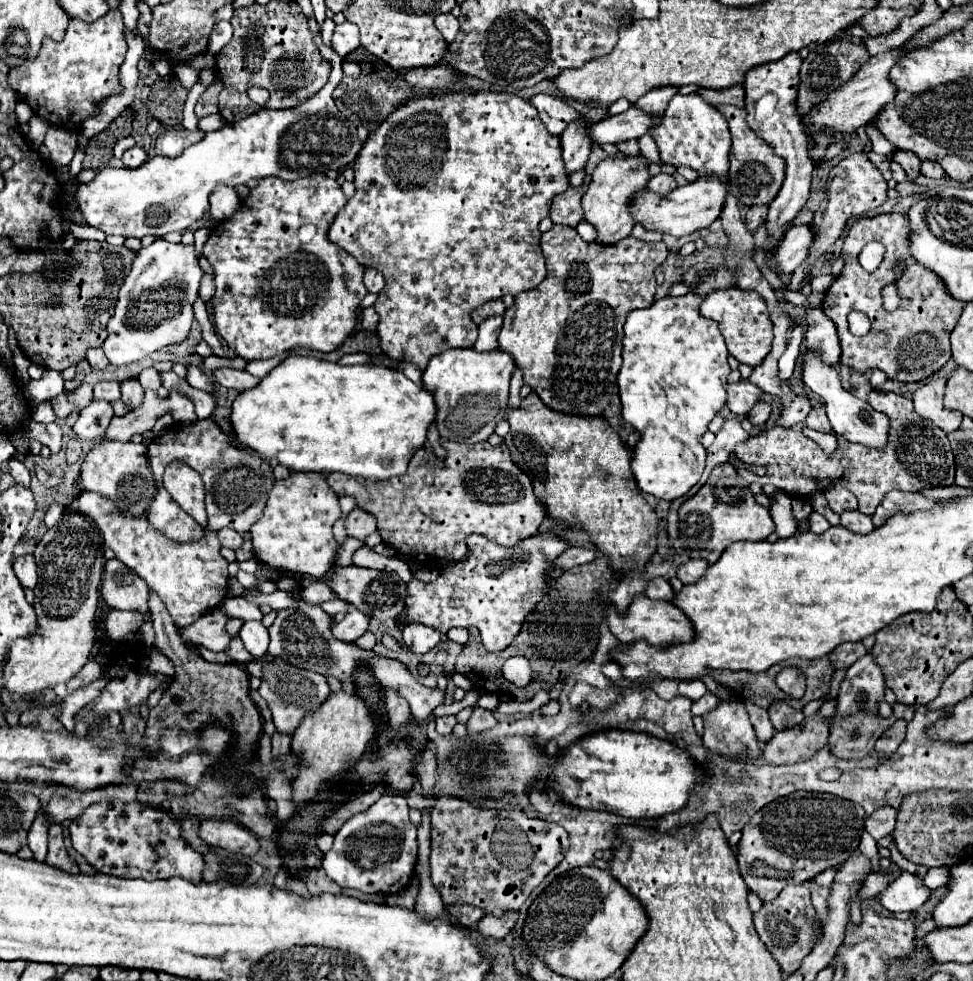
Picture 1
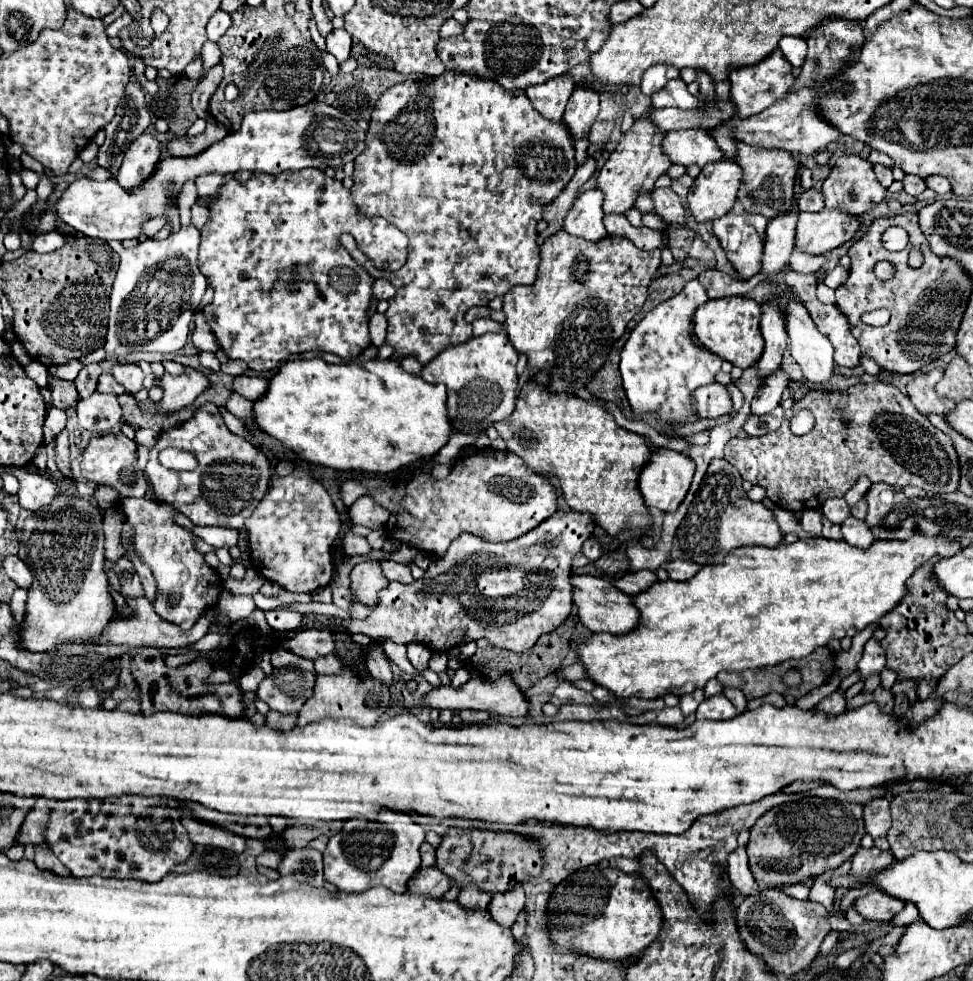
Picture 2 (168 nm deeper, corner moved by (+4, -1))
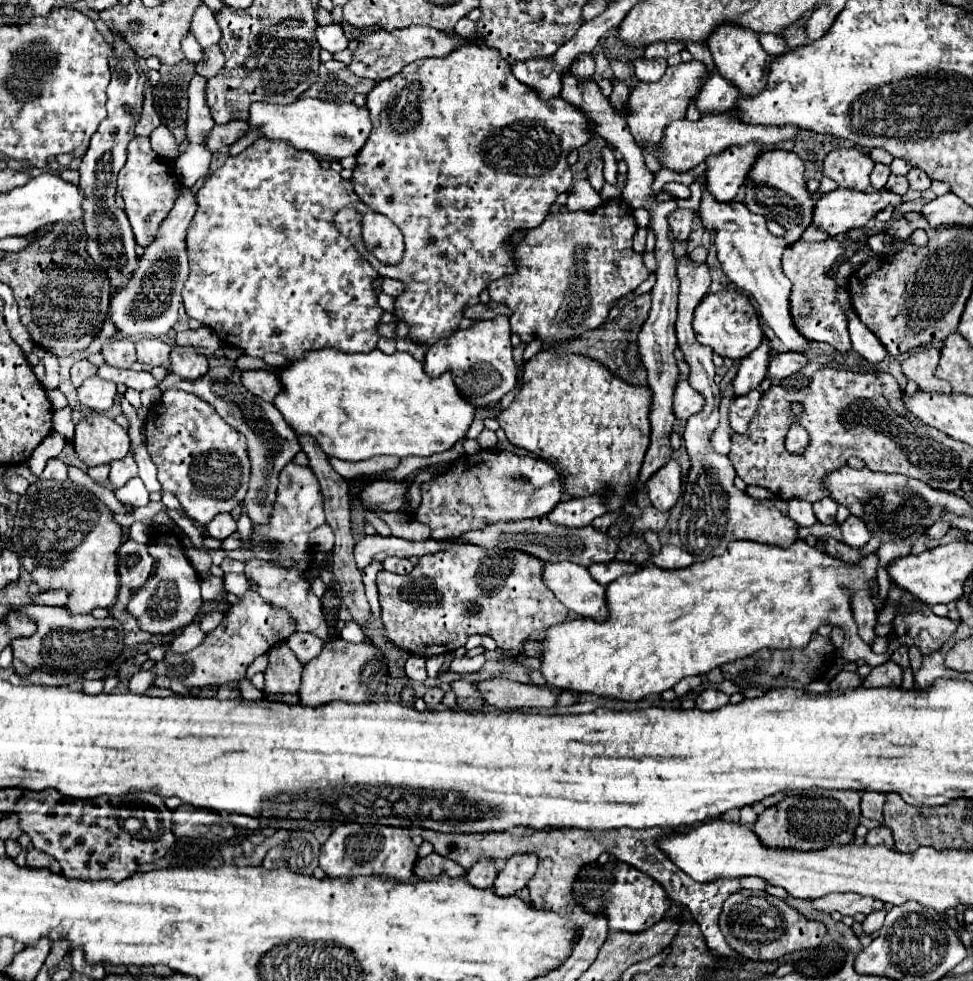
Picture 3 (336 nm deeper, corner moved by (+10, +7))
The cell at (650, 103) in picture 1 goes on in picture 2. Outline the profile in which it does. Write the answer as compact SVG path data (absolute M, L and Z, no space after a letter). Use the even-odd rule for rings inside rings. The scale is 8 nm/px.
M653 64L651 68L647 68L647 72L643 72L643 80L641 80L641 92L651 96L651 92L663 88L671 78L677 78L679 70L671 68L671 64Z

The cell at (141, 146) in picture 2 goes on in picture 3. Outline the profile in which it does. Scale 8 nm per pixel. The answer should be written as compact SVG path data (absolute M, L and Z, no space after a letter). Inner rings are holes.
M135 136L127 148L127 162L117 176L117 194L125 200L125 212L129 216L131 226L133 226L133 234L135 234L137 244L145 246L145 244L149 244L149 240L153 240L157 226L173 208L173 202L177 198L177 190L179 190L177 178L171 176L169 166L151 148L149 138Z

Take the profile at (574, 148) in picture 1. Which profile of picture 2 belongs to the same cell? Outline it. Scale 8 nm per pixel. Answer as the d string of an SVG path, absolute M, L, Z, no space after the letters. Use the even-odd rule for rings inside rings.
M577 84L567 104L567 112L563 114L563 122L567 124L575 140L589 132L597 112L599 112L599 92L583 84Z

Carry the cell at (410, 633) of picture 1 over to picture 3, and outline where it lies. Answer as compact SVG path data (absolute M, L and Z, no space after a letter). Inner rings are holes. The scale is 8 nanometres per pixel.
M411 654L405 662L405 674L411 678L411 680L419 680L423 682L427 678L427 672L425 672L425 658L423 656L417 656L417 654Z

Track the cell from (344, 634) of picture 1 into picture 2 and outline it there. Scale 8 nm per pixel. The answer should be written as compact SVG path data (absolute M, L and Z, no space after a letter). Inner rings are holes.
M309 628L303 632L297 632L291 640L283 644L285 650L289 650L295 656L307 658L307 660L317 660L321 656L327 656L335 648L333 634L329 630L319 630L319 628Z

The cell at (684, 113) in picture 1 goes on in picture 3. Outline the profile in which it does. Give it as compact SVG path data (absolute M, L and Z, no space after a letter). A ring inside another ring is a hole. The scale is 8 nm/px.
M637 58L635 60L635 76L641 82L657 82L661 80L661 76L667 70L667 60L645 60L645 58Z

